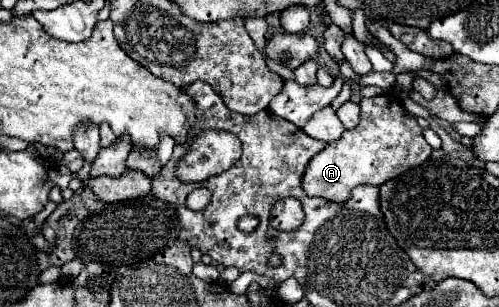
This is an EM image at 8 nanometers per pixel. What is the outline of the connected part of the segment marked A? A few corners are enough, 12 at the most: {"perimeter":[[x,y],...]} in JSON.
{"perimeter":[[389,96],[313,156],[307,196],[347,202],[425,162],[431,146]]}

